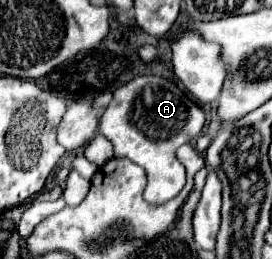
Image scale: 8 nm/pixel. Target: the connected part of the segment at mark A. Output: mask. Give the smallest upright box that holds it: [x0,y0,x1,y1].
[97,75,205,205]

